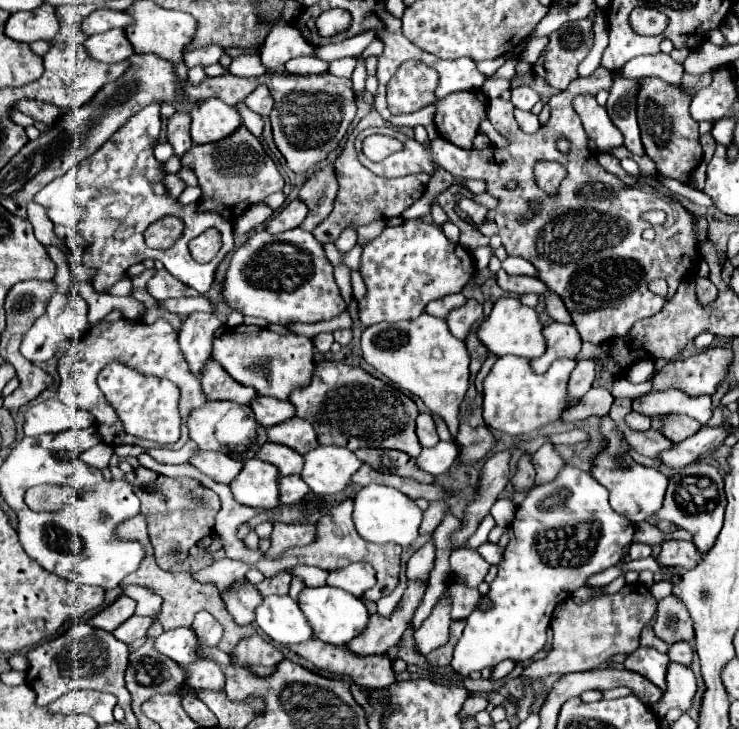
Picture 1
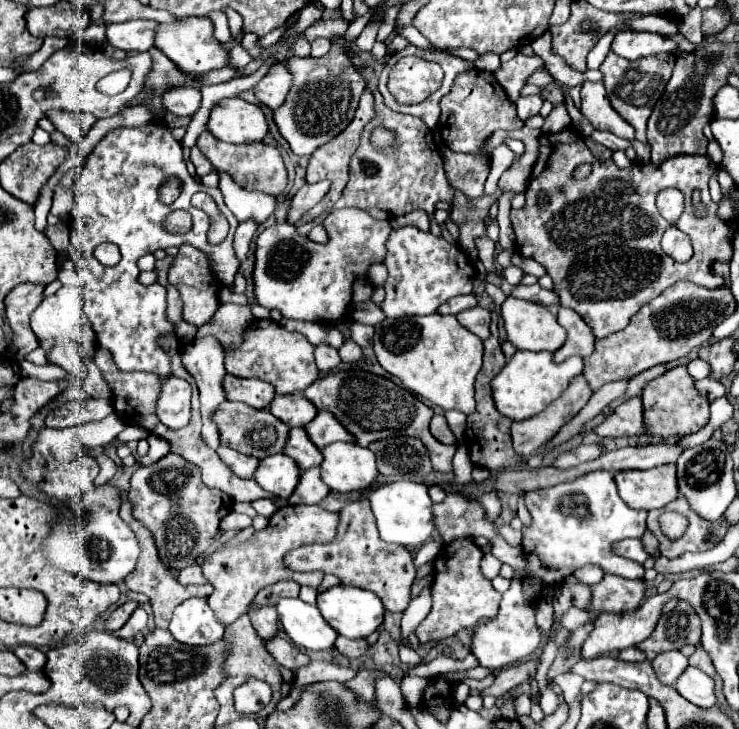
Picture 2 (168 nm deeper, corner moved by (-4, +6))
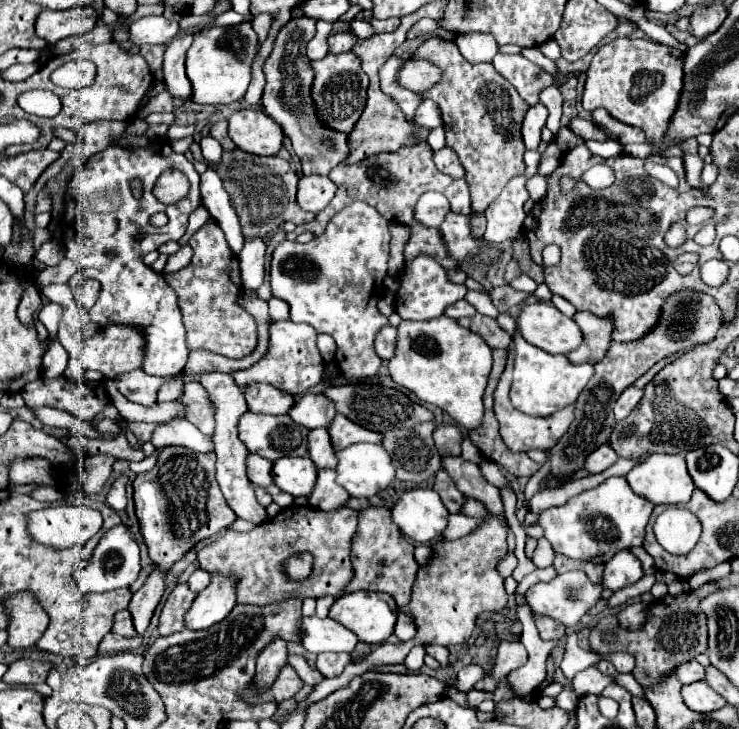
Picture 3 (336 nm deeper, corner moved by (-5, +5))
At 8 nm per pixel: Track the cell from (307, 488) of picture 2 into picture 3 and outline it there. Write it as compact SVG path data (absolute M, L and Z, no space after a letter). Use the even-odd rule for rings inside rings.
M323 469L319 471L319 483L315 485L315 491L309 495L309 503L321 511L335 511L339 507L345 507L349 501L349 493L335 481L337 471L335 469Z

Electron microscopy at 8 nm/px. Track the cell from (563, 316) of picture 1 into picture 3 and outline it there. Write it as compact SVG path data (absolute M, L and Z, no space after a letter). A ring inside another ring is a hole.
M503 285L503 287L491 289L491 291L489 291L489 297L491 297L493 305L495 305L499 311L509 311L513 305L521 303L521 301L527 299L529 295L523 295L521 291L515 291L513 287Z

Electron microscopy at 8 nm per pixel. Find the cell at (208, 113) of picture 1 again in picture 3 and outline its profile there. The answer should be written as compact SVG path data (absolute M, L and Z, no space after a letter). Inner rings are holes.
M239 109L229 117L233 143L253 155L277 155L283 147L285 133L279 123L257 109Z

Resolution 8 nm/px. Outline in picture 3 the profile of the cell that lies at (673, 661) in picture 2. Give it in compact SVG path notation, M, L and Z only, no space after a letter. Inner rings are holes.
M697 661L683 663L683 667L679 667L679 671L675 671L675 675L679 677L679 681L683 685L689 685L689 683L695 683L695 681L705 679L705 667L699 665Z

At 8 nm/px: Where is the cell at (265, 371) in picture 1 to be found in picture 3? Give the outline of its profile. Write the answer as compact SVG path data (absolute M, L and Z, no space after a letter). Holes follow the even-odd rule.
M289 319L273 323L271 325L271 347L269 347L267 355L259 363L255 363L255 367L233 373L237 387L245 389L251 383L271 383L277 389L283 389L283 391L299 397L309 387L317 385L325 371L325 363L319 355L315 339L317 339L317 331L307 323L293 323Z

